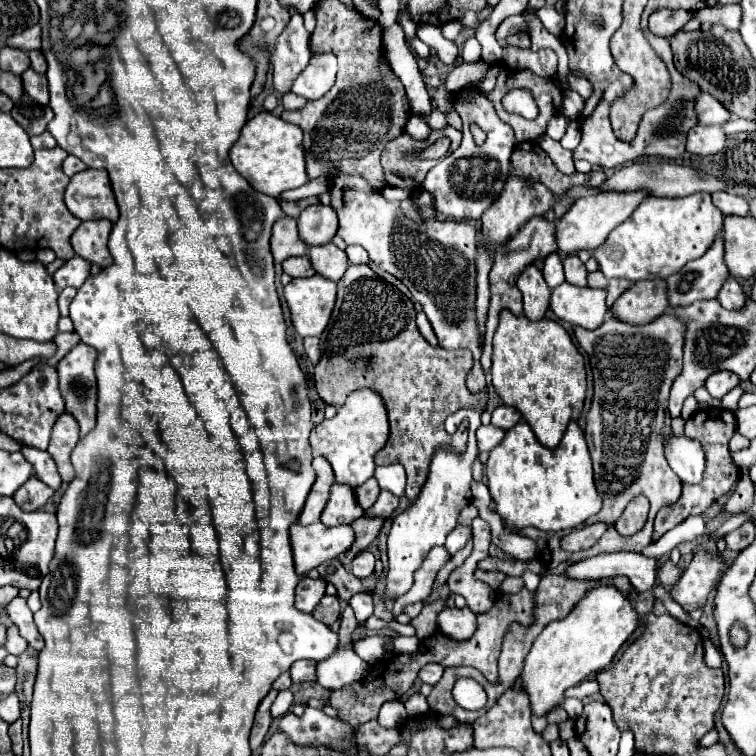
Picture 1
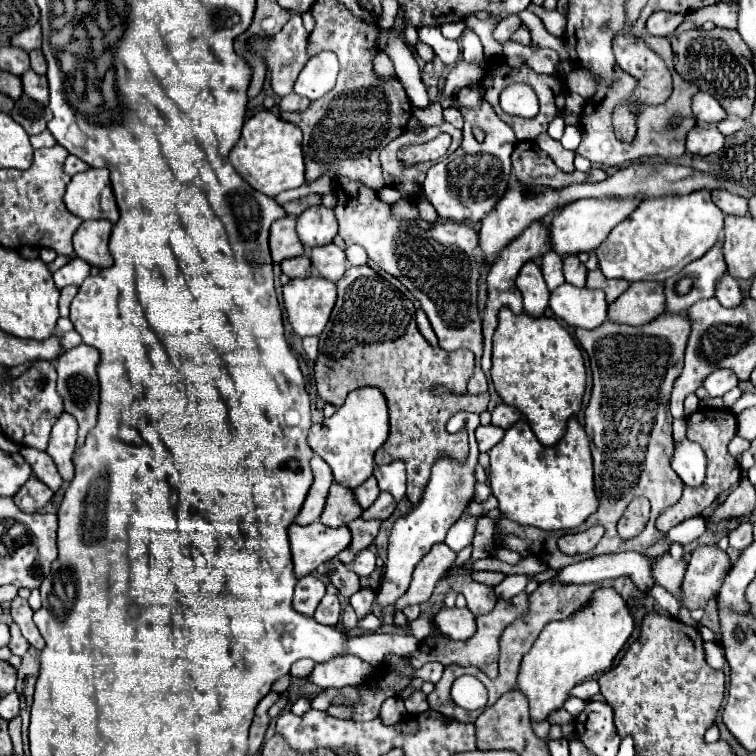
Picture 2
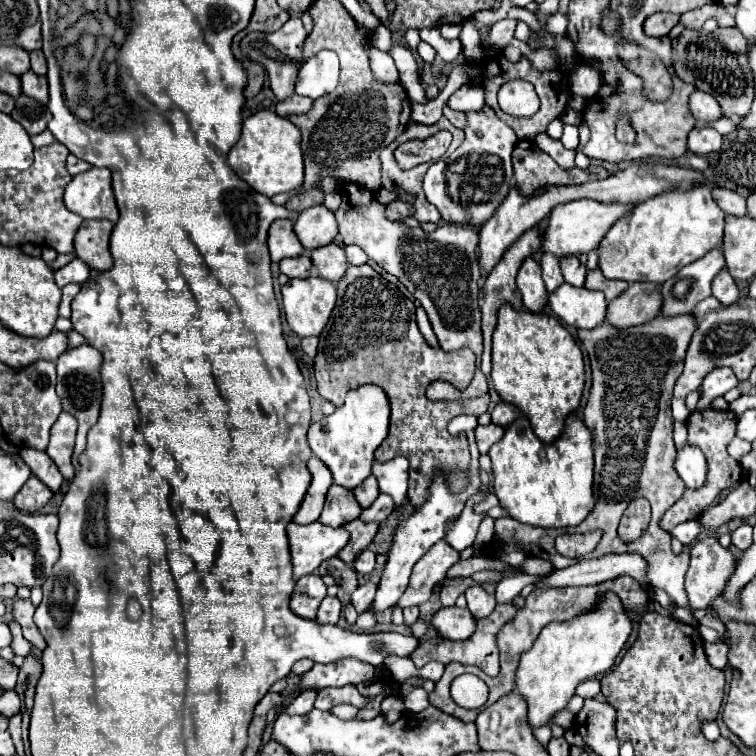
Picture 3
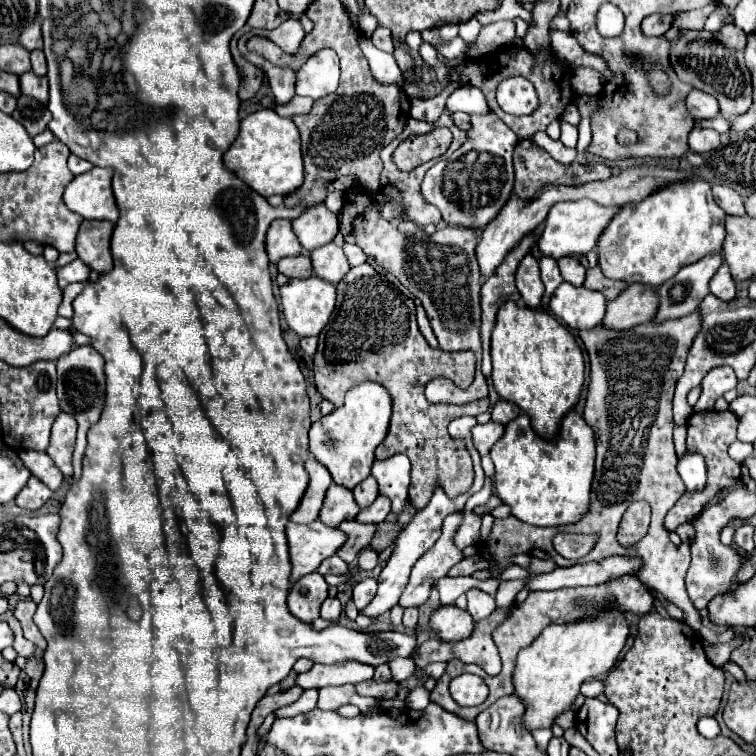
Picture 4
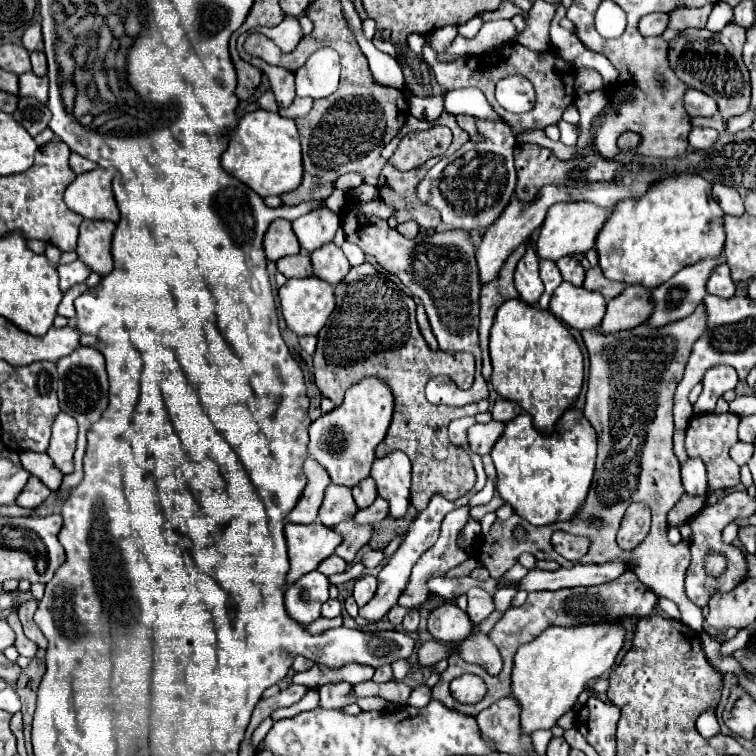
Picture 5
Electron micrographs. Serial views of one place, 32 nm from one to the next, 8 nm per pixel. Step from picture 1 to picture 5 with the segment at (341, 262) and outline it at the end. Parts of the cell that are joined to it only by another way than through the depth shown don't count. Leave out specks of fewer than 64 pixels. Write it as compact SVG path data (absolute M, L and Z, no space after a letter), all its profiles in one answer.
M324 244L322 248L314 250L310 254L312 258L312 266L314 266L314 276L318 276L320 280L336 286L338 282L344 280L344 276L350 270L350 262L348 258L342 254L342 250L336 244Z

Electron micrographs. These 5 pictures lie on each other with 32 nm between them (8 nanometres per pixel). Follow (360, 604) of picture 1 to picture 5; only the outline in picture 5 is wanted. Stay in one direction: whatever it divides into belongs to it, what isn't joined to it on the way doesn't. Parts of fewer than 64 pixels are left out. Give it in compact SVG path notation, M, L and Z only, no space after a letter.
M362 576L356 580L354 584L354 598L358 602L358 606L364 606L376 592L376 578L374 576Z

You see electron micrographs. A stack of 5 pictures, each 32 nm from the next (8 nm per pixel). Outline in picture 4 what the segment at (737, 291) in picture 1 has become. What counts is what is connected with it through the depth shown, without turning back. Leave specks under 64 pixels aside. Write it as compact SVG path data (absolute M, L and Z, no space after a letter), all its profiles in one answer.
M722 264L720 270L712 276L712 280L710 280L710 292L714 296L718 296L720 300L726 300L726 302L732 300L732 298L736 298L736 286L734 286L734 280L732 280L730 270L728 270L726 264Z

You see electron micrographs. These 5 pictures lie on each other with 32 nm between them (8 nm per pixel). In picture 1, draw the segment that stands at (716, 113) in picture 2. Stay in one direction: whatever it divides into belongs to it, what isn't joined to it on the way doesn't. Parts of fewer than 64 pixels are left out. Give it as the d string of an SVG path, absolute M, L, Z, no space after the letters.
M700 92L700 96L696 98L694 112L696 112L700 124L722 124L730 118L728 110L714 96L710 96L706 92Z

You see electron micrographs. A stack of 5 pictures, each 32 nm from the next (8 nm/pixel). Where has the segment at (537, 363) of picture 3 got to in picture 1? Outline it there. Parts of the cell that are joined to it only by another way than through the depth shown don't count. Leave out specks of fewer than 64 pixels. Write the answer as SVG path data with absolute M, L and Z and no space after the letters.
M502 310L494 334L490 373L502 402L522 412L538 442L546 448L556 448L568 422L578 420L582 412L586 396L584 358L568 332L556 320L542 318L532 322L526 316L514 316L510 310Z

